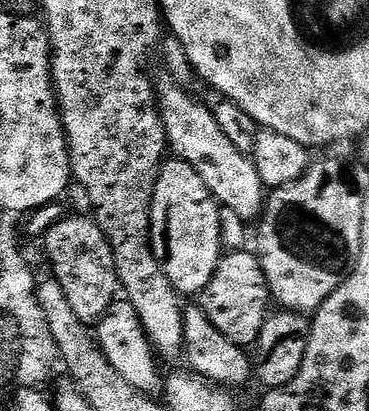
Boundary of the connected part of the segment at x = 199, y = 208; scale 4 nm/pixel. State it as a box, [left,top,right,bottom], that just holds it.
[151,159,223,294]

